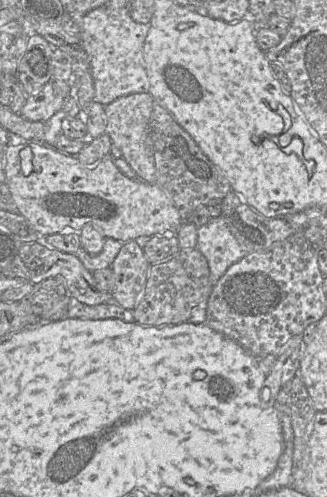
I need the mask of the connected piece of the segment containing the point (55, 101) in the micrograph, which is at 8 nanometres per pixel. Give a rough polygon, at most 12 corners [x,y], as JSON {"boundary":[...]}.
{"boundary":[[50,80],[28,94],[20,115],[47,122],[62,110],[70,87]]}

